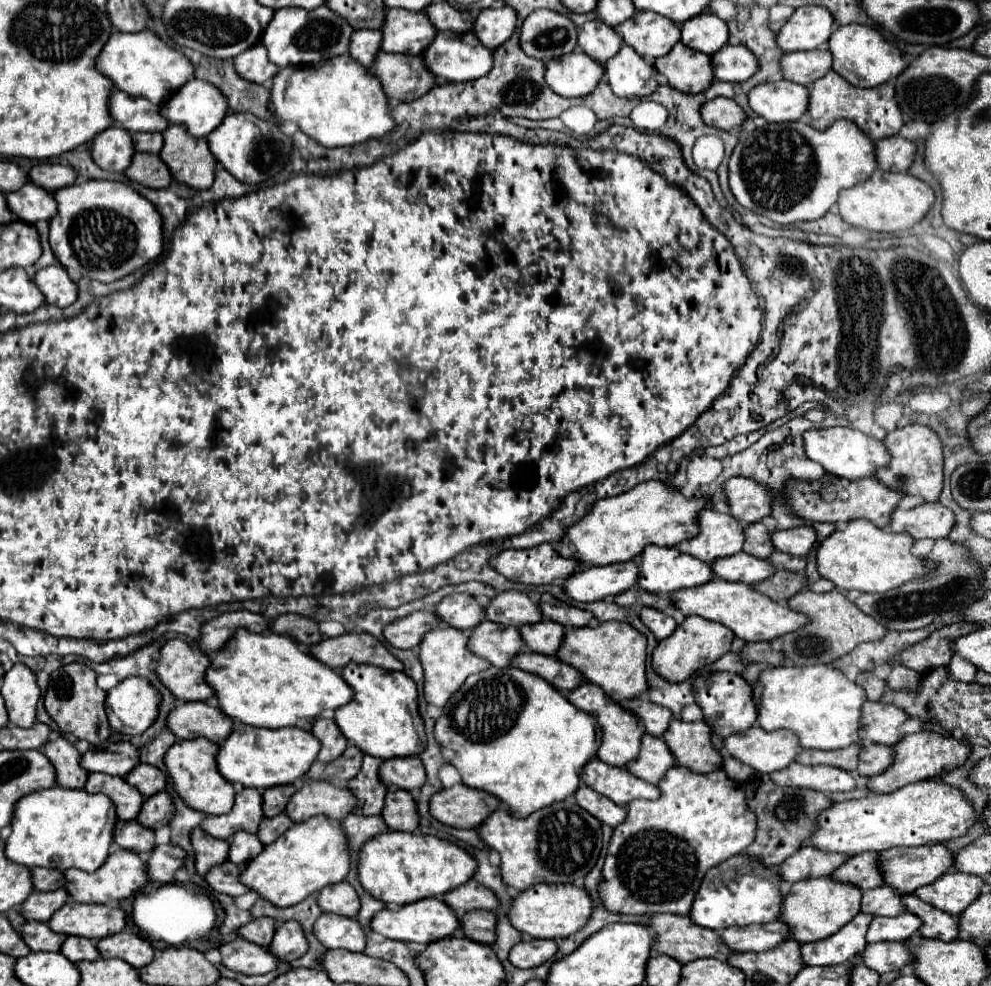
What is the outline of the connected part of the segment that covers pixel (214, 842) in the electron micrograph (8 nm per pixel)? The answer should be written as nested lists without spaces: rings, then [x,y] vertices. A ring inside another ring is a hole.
[[[201,827],[191,831],[191,841],[197,853],[197,873],[205,875],[215,865],[223,865],[229,857],[229,841],[207,835]]]

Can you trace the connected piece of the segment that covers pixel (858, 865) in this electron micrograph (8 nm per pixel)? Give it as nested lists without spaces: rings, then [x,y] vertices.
[[[875,851],[849,857],[839,869],[833,871],[831,877],[859,885],[863,891],[885,883],[883,873],[879,871],[879,853],[875,853]]]

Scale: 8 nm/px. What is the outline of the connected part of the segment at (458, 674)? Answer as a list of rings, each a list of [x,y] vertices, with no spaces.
[[[455,627],[431,629],[423,637],[423,641],[419,645],[419,659],[421,659],[423,669],[425,669],[425,699],[427,699],[427,703],[443,707],[469,675],[479,673],[479,671],[483,671],[491,665],[487,659],[477,657],[467,647],[467,643],[469,643],[467,631],[461,631],[461,629],[455,629]]]

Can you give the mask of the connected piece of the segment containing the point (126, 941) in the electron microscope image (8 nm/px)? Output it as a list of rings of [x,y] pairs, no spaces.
[[[121,931],[121,933],[115,933],[111,937],[103,937],[97,943],[97,949],[99,949],[101,957],[123,959],[129,965],[133,965],[135,969],[149,965],[155,957],[153,945],[147,939],[143,939],[141,935],[129,933],[129,931]]]

